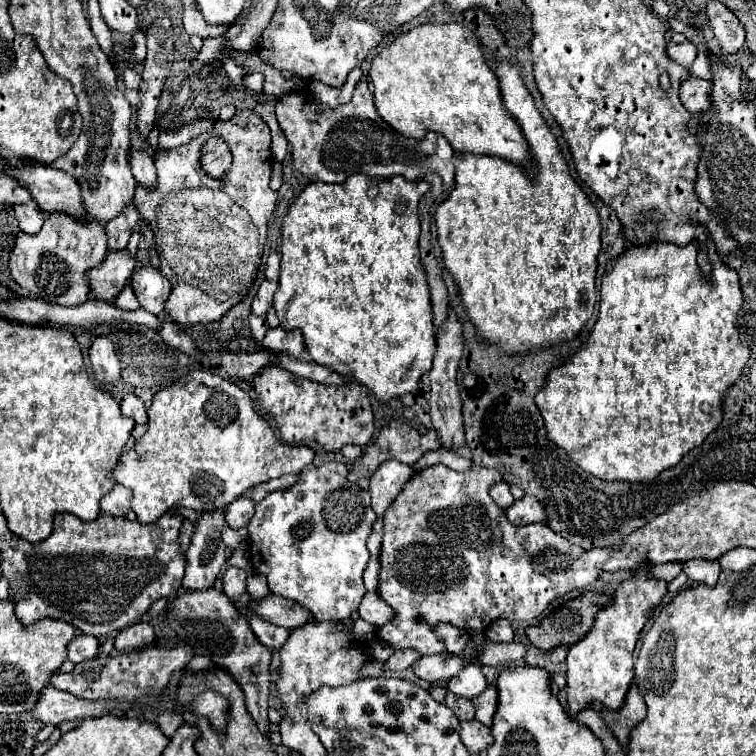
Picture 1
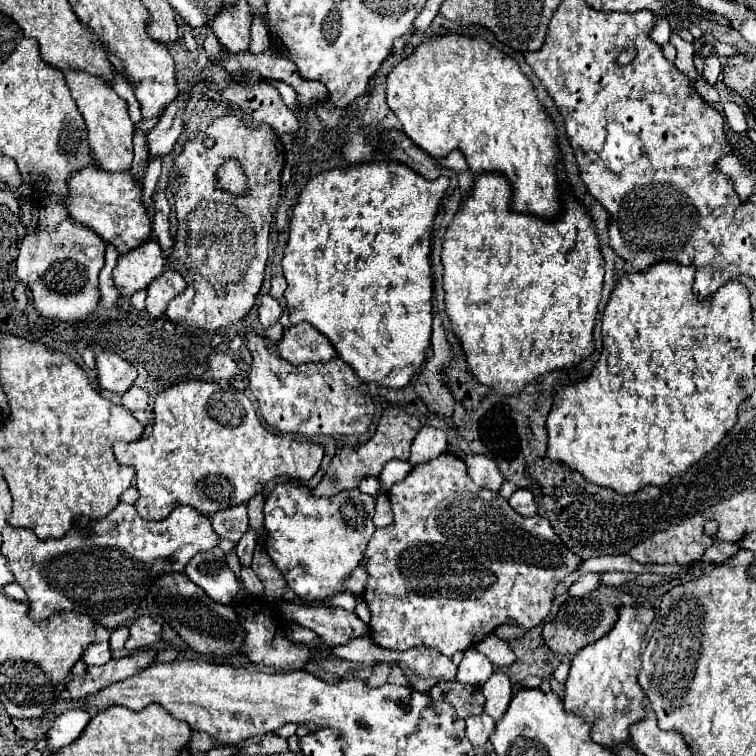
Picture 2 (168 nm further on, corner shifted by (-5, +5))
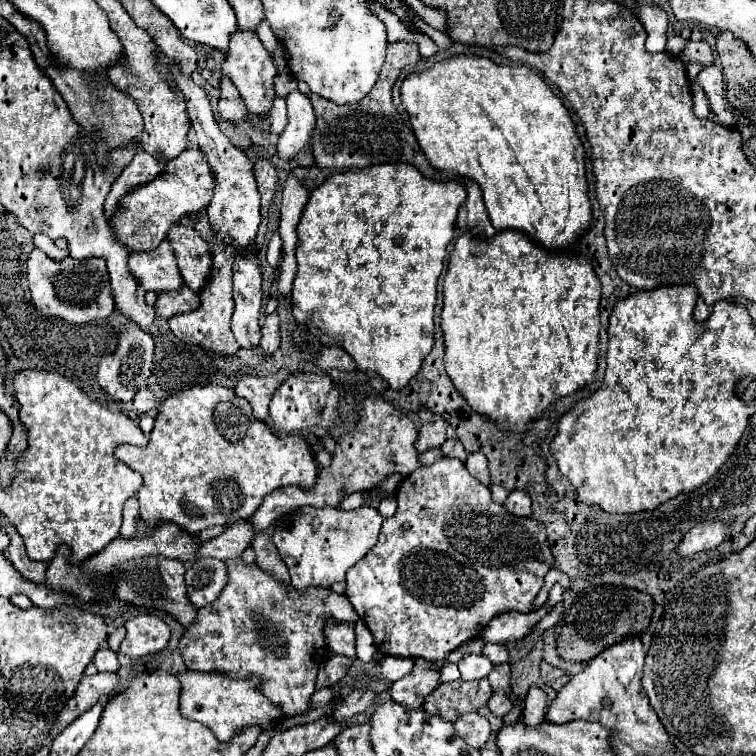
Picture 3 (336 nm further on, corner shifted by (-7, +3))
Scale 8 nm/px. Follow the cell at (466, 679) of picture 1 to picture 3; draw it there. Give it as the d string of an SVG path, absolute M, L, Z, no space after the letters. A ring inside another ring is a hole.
M470 654L470 656L464 656L460 662L458 662L458 668L460 668L460 674L462 674L462 680L480 680L480 678L486 678L492 670L492 662L482 656L482 654Z

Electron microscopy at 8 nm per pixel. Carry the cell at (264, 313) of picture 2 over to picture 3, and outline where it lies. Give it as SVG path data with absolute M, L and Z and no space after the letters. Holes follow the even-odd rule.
M278 312L266 316L264 324L262 324L262 338L260 338L260 344L258 344L264 352L266 358L270 358L278 346L280 346L280 318L278 318Z

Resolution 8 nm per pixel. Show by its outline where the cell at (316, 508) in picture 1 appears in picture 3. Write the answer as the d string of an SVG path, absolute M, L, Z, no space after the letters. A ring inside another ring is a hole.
M360 506L348 512L340 508L304 508L292 514L284 526L276 528L274 544L288 566L294 588L304 590L310 584L330 588L334 582L344 580L348 568L362 560L376 544L382 520L380 512L372 506Z

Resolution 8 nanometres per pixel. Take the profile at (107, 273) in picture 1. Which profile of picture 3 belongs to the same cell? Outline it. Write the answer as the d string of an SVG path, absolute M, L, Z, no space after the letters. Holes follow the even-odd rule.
M164 240L164 244L154 250L132 252L128 266L132 268L132 274L144 290L178 290L184 284L182 274L176 266L174 250L168 240Z

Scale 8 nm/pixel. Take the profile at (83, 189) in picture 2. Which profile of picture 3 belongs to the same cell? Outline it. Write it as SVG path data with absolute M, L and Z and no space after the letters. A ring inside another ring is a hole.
M188 148L178 158L170 160L164 174L156 176L152 184L144 184L144 188L132 192L132 196L128 196L128 208L120 212L116 220L110 220L110 226L132 250L152 250L166 240L174 224L180 224L182 218L204 210L212 200L212 192L214 172L206 162L206 154L200 148Z

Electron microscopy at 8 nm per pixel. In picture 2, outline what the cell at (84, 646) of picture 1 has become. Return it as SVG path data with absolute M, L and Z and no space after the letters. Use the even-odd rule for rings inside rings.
M94 642L82 654L82 662L86 662L88 666L92 666L92 664L106 664L110 658L112 658L112 654L110 654L108 642L98 642L98 644Z

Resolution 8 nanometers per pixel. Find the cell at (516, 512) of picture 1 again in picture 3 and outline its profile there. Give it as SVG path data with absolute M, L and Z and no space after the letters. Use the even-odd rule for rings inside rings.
M514 490L510 492L510 496L504 500L504 508L514 514L514 516L530 516L532 514L532 506L530 506L530 496L524 490Z

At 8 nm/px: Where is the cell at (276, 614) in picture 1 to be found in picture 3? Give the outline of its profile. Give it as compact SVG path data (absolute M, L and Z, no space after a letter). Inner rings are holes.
M330 622L326 628L328 648L340 656L356 658L356 634L354 624L336 624Z

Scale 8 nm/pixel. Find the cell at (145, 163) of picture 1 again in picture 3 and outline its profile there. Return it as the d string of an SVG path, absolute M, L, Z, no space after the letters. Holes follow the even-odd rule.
M182 224L172 228L168 240L174 248L184 284L194 292L200 292L212 272L212 246L204 242L194 228L186 228Z

